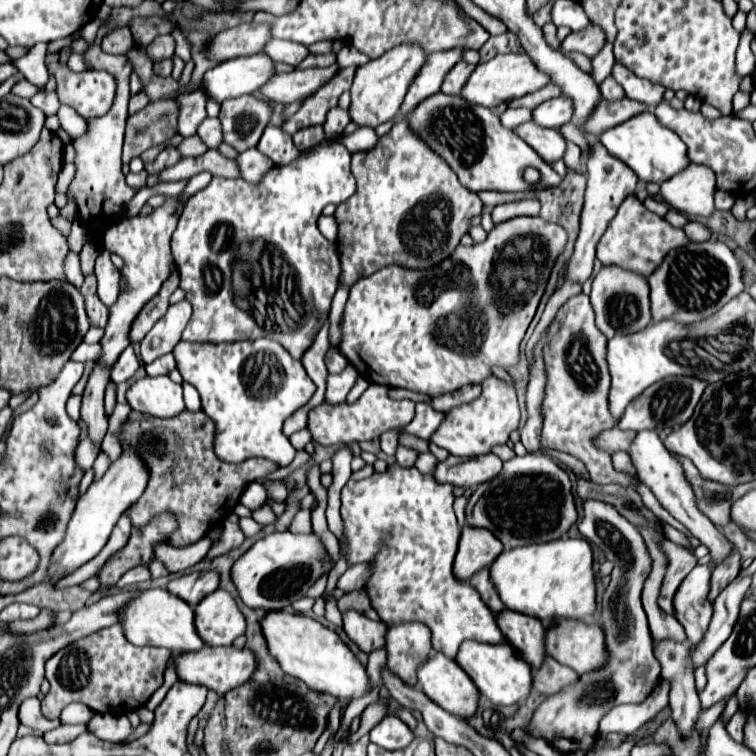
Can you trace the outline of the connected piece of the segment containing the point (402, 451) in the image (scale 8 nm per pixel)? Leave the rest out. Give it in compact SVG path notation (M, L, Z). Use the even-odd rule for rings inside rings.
M398 446L398 452L396 452L396 462L400 464L400 466L414 466L414 460L418 458L418 452L414 452L414 450L408 450L408 448L404 448L404 446Z

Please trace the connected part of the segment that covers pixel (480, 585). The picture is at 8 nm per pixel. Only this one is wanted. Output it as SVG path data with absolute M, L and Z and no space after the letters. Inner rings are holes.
M486 568L480 570L478 574L474 574L474 578L470 578L470 586L474 586L474 588L480 592L484 604L486 604L494 614L500 614L500 612L504 610L504 604L502 604L498 592L496 592L496 588L494 588L494 584L492 584Z

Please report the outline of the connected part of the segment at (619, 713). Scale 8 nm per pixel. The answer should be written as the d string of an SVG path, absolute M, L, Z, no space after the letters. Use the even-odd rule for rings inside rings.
M662 680L662 684L654 690L654 694L650 694L642 704L614 706L608 714L602 716L598 734L604 736L610 732L618 732L618 734L636 732L644 722L648 722L654 714L658 714L668 706L668 690L670 690L668 682Z

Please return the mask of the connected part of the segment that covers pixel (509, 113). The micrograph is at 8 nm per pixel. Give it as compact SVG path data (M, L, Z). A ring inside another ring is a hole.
M508 108L508 110L500 116L502 126L506 126L506 128L510 128L510 130L518 128L522 122L528 122L530 118L532 118L532 110L528 110L528 108Z

